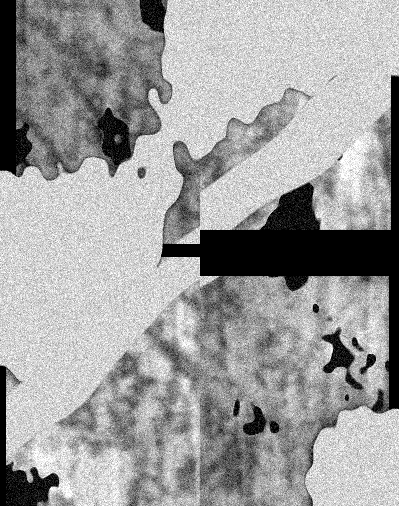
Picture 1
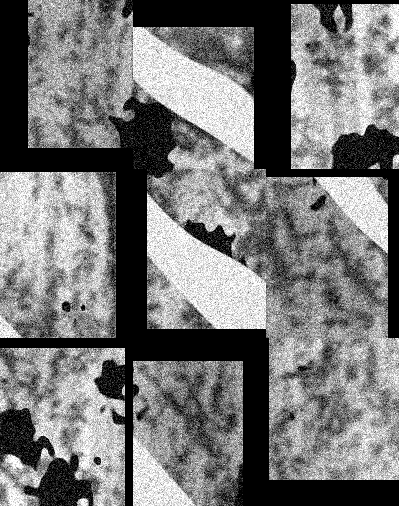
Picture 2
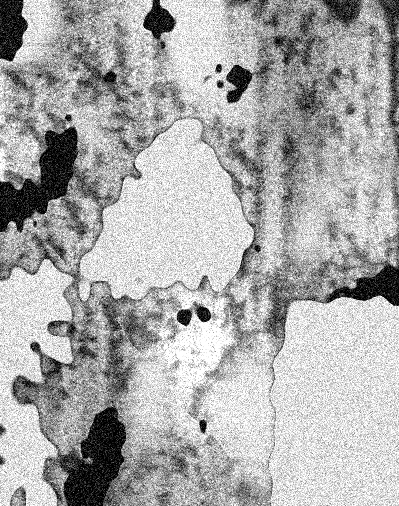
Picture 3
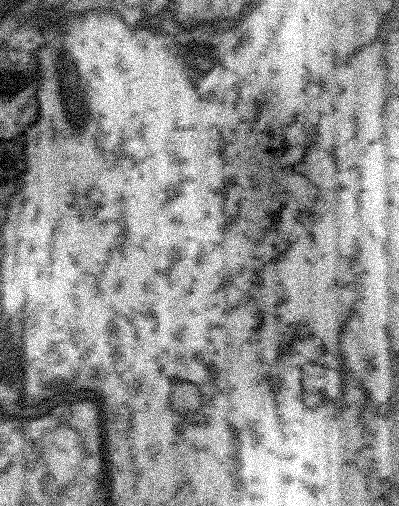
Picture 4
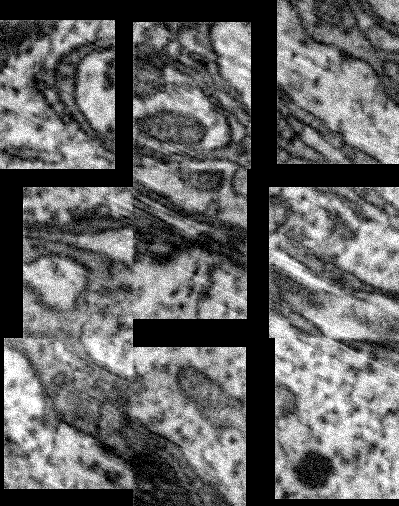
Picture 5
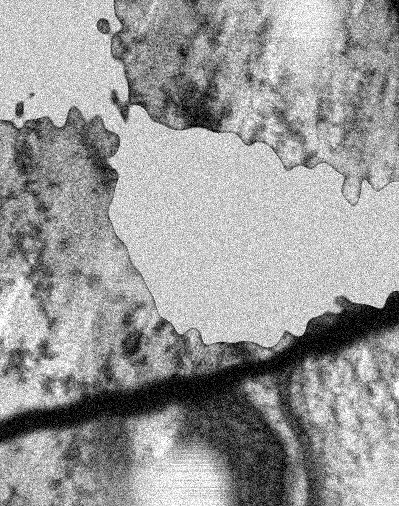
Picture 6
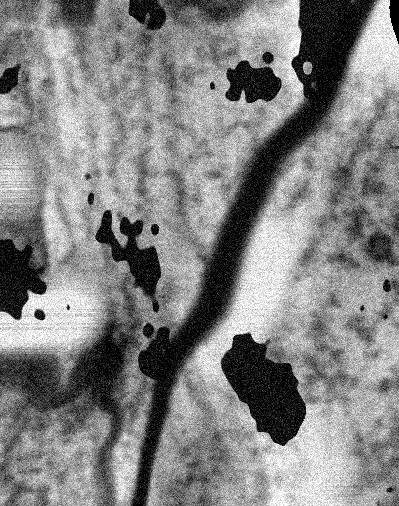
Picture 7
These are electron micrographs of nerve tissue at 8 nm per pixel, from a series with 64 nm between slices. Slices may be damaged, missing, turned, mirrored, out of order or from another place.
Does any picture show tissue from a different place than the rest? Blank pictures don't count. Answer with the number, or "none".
5

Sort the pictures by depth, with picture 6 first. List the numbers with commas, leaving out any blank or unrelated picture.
6, 3, 7, 2, 1, 4

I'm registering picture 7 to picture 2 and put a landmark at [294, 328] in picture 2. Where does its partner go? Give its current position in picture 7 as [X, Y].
[332, 309]

